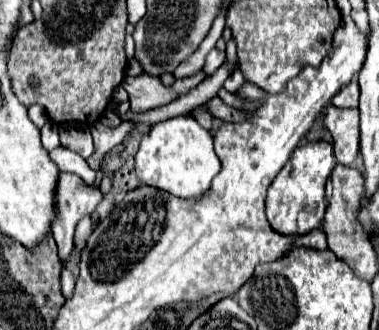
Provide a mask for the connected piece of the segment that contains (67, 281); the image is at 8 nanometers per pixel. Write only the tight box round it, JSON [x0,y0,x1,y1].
[62,266,74,298]

